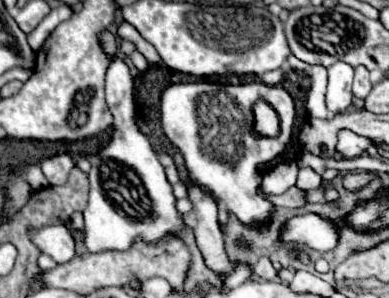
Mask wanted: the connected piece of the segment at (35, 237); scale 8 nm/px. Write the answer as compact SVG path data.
M45 225L45 227L31 227L29 237L35 247L55 259L57 263L67 263L75 255L75 243L71 229L65 225Z

